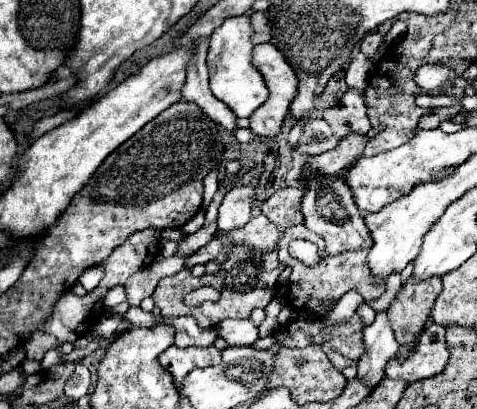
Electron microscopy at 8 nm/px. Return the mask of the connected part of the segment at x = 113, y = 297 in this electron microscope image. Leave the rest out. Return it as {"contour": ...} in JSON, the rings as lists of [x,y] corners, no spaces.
{"contour":[[[114,287],[114,289],[110,289],[110,291],[108,291],[108,295],[106,295],[106,299],[104,299],[106,307],[116,307],[116,305],[118,305],[118,303],[122,303],[122,301],[126,301],[122,287]]]}

